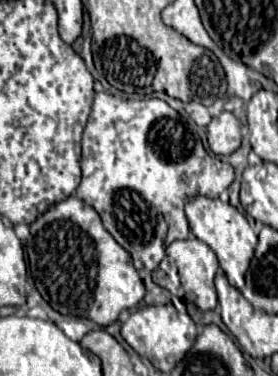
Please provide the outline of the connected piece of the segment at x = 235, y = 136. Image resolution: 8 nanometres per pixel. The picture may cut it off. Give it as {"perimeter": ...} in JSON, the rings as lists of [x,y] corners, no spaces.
{"perimeter":[[[221,112],[207,126],[207,140],[213,154],[225,156],[235,152],[241,144],[241,122],[231,112]]]}

